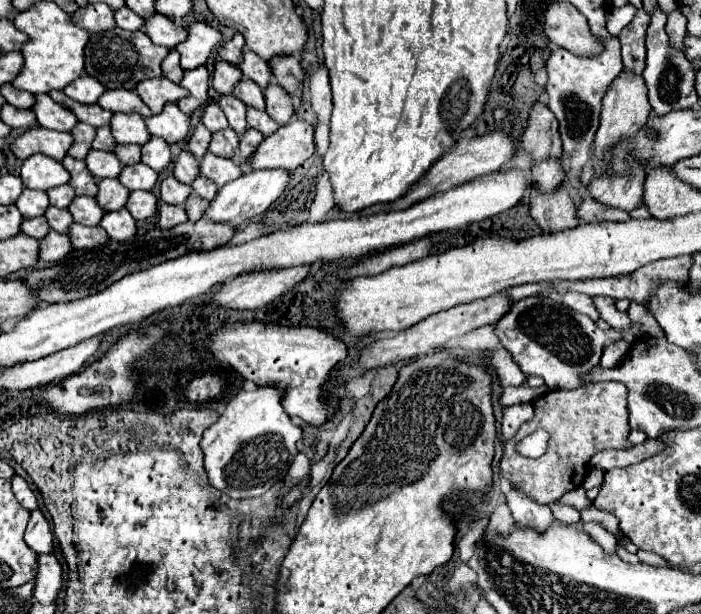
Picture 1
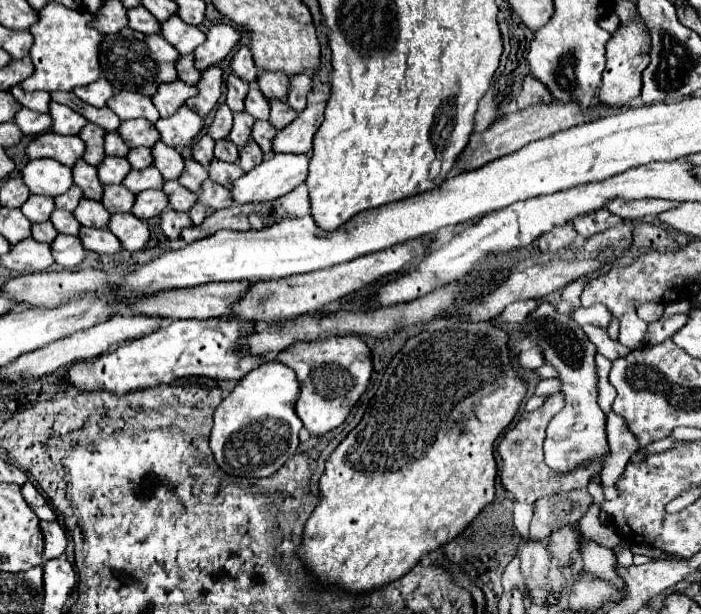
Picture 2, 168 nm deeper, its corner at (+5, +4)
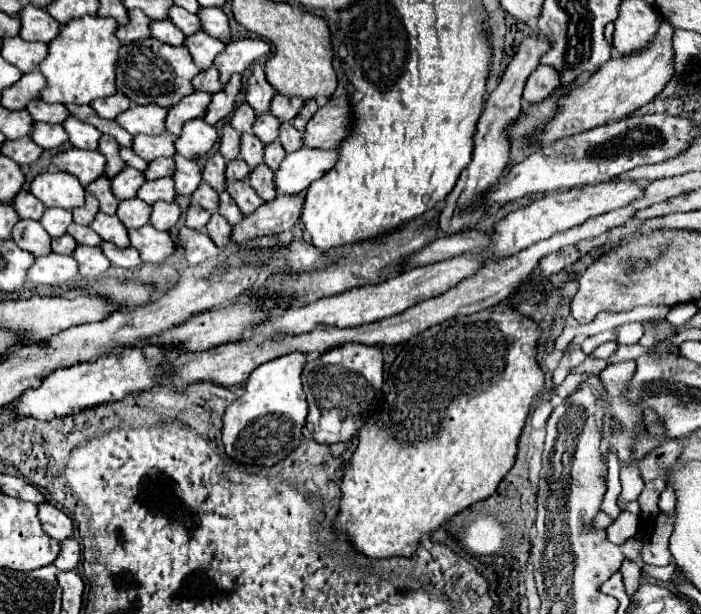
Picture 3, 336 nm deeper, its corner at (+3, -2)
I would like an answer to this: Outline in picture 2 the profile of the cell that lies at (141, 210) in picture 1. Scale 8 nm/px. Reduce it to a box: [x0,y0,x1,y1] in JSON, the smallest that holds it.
[133,190,169,220]

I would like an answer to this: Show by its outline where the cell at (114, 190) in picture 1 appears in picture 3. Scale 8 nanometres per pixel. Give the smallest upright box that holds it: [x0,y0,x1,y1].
[117,198,151,228]

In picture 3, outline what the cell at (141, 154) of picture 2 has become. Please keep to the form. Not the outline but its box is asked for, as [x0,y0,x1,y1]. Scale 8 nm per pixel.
[143,158,173,180]

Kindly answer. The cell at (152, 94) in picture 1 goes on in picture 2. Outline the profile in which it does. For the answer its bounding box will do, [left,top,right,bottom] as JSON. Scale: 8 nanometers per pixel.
[153,80,197,118]

